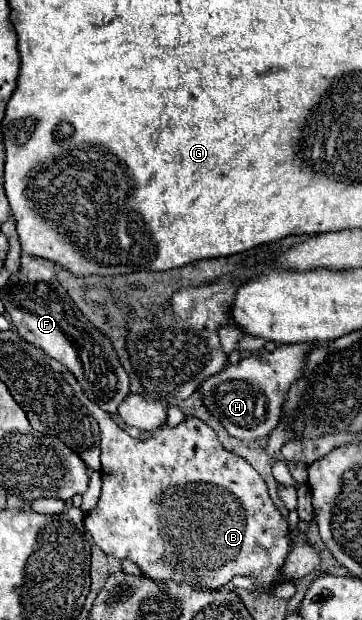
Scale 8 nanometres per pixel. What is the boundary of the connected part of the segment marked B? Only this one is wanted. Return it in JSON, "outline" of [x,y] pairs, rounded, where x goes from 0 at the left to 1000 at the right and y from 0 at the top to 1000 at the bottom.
{"outline":[[[182,606],[182,613],[221,648],[260,668],[282,700],[282,797],[265,819],[238,829],[232,845],[287,894],[331,906],[370,906],[392,926],[425,939],[519,939],[575,952],[608,952],[646,929],[702,932],[729,948],[762,939],[768,919],[801,890],[807,861],[796,842],[751,813],[729,774],[674,739],[619,726],[591,694],[547,674],[514,674],[481,690],[453,684],[442,690],[448,697],[409,710],[376,710],[354,703],[298,665],[232,639],[204,606]]]}

